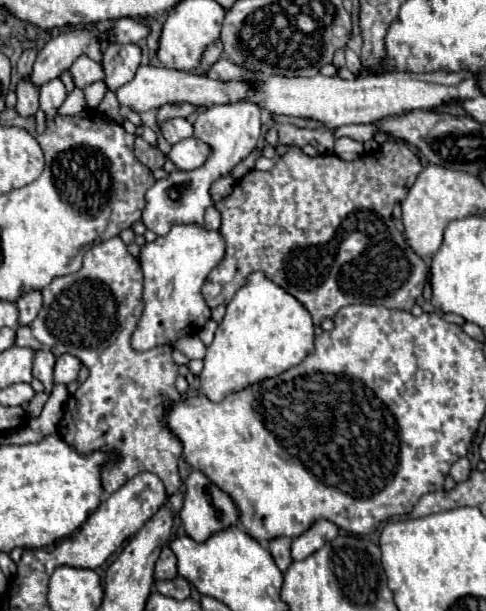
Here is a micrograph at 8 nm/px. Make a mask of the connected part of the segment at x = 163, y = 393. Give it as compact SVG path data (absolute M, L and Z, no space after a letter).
M120 236L108 238L104 242L92 244L84 254L82 268L76 274L54 278L42 290L42 296L44 296L44 304L36 320L30 322L28 326L18 326L16 344L28 346L34 350L58 350L60 346L60 354L68 352L72 356L78 356L82 364L88 366L90 370L88 380L66 402L68 408L60 422L62 428L58 428L62 438L68 444L76 446L82 454L90 454L92 450L98 450L98 448L118 452L118 460L114 460L102 472L102 486L106 494L114 494L120 486L124 486L130 478L134 478L140 472L158 474L164 480L168 494L178 492L182 488L182 480L178 476L178 458L182 454L182 446L162 424L164 402L180 398L178 390L174 388L178 366L170 354L172 346L158 346L150 352L136 352L130 344L132 328L134 324L138 324L144 308L142 270L138 260L128 252Z

